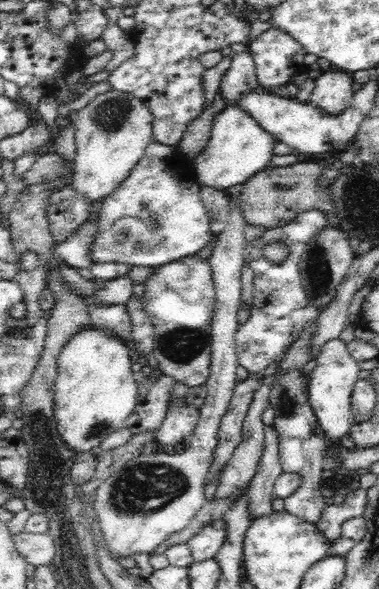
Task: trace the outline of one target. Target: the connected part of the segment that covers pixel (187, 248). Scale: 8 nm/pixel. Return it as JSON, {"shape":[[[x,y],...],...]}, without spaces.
{"shape":[[[152,141],[120,188],[103,202],[91,245],[92,264],[161,267],[197,254],[211,239],[216,238],[200,198],[201,186],[196,180],[185,180],[183,174],[173,174],[171,166],[163,160],[171,158],[175,152],[173,146]]]}

